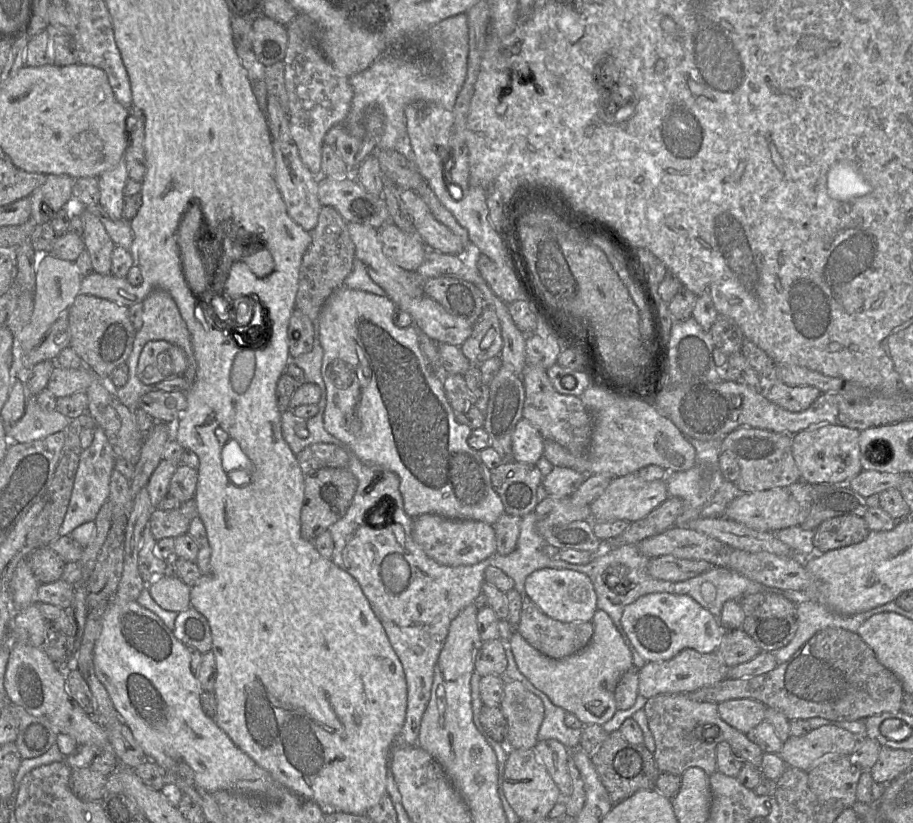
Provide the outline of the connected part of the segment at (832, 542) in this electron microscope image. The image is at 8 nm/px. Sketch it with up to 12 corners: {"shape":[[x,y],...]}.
{"shape":[[862,516],[824,520],[814,530],[815,552],[863,541]]}

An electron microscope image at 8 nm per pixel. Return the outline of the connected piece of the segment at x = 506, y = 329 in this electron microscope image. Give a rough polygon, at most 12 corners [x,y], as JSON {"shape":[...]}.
{"shape":[[479,283],[483,308],[492,306],[500,321],[500,357],[517,374],[523,373],[526,335],[515,325],[507,304]]}

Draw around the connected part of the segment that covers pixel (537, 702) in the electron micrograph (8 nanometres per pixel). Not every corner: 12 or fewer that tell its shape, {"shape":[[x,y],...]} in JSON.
{"shape":[[506,679],[499,707],[508,749],[538,742],[543,701],[518,680]]}

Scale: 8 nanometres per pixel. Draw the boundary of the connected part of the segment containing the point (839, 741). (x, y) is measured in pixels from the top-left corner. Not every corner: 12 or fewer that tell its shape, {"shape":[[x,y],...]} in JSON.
{"shape":[[836,725],[790,736],[779,756],[809,771],[849,756],[861,737]]}

